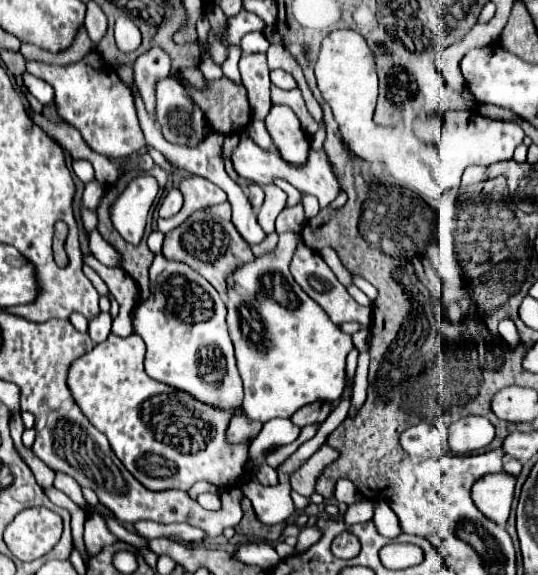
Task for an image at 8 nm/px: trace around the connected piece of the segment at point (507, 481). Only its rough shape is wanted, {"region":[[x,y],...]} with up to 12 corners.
{"region":[[486,474],[472,486],[484,516],[506,526],[516,476]]}

